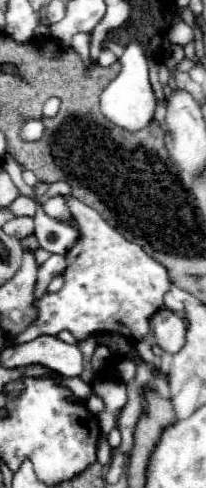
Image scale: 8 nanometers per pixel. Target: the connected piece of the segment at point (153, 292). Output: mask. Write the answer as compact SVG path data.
M66 196L64 200L72 216L78 220L78 232L80 232L78 242L66 254L68 268L64 270L64 286L60 292L56 294L46 292L40 300L36 300L38 320L26 332L16 336L16 342L24 344L30 340L36 340L42 334L58 334L62 330L68 330L78 342L86 340L94 332L118 332L126 338L142 340L150 332L148 328L150 316L162 308L162 298L170 288L170 278L168 278L166 268L158 264L152 256L148 256L138 244L126 240L120 232L110 228L94 208L86 206L74 196Z

